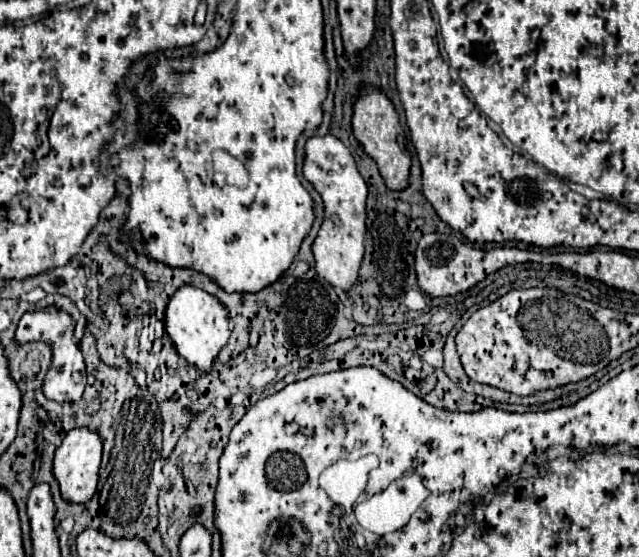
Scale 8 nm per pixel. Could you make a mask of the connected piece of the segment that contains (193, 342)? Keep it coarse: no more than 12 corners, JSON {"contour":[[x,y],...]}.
{"contour":[[181,287],[165,331],[191,367],[211,371],[231,333],[227,309]]}

